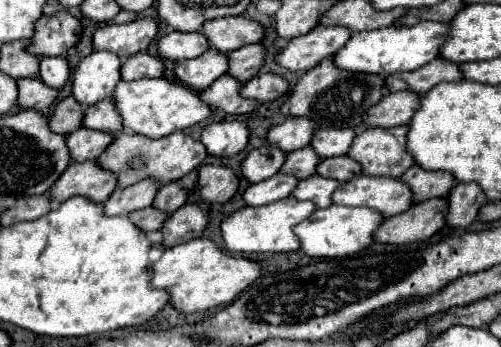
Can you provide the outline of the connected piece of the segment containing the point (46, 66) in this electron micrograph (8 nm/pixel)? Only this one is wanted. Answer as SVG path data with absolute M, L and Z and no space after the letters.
M56 56L42 58L38 78L42 78L42 82L52 88L62 88L70 78L70 62L62 56L60 58L56 58Z

